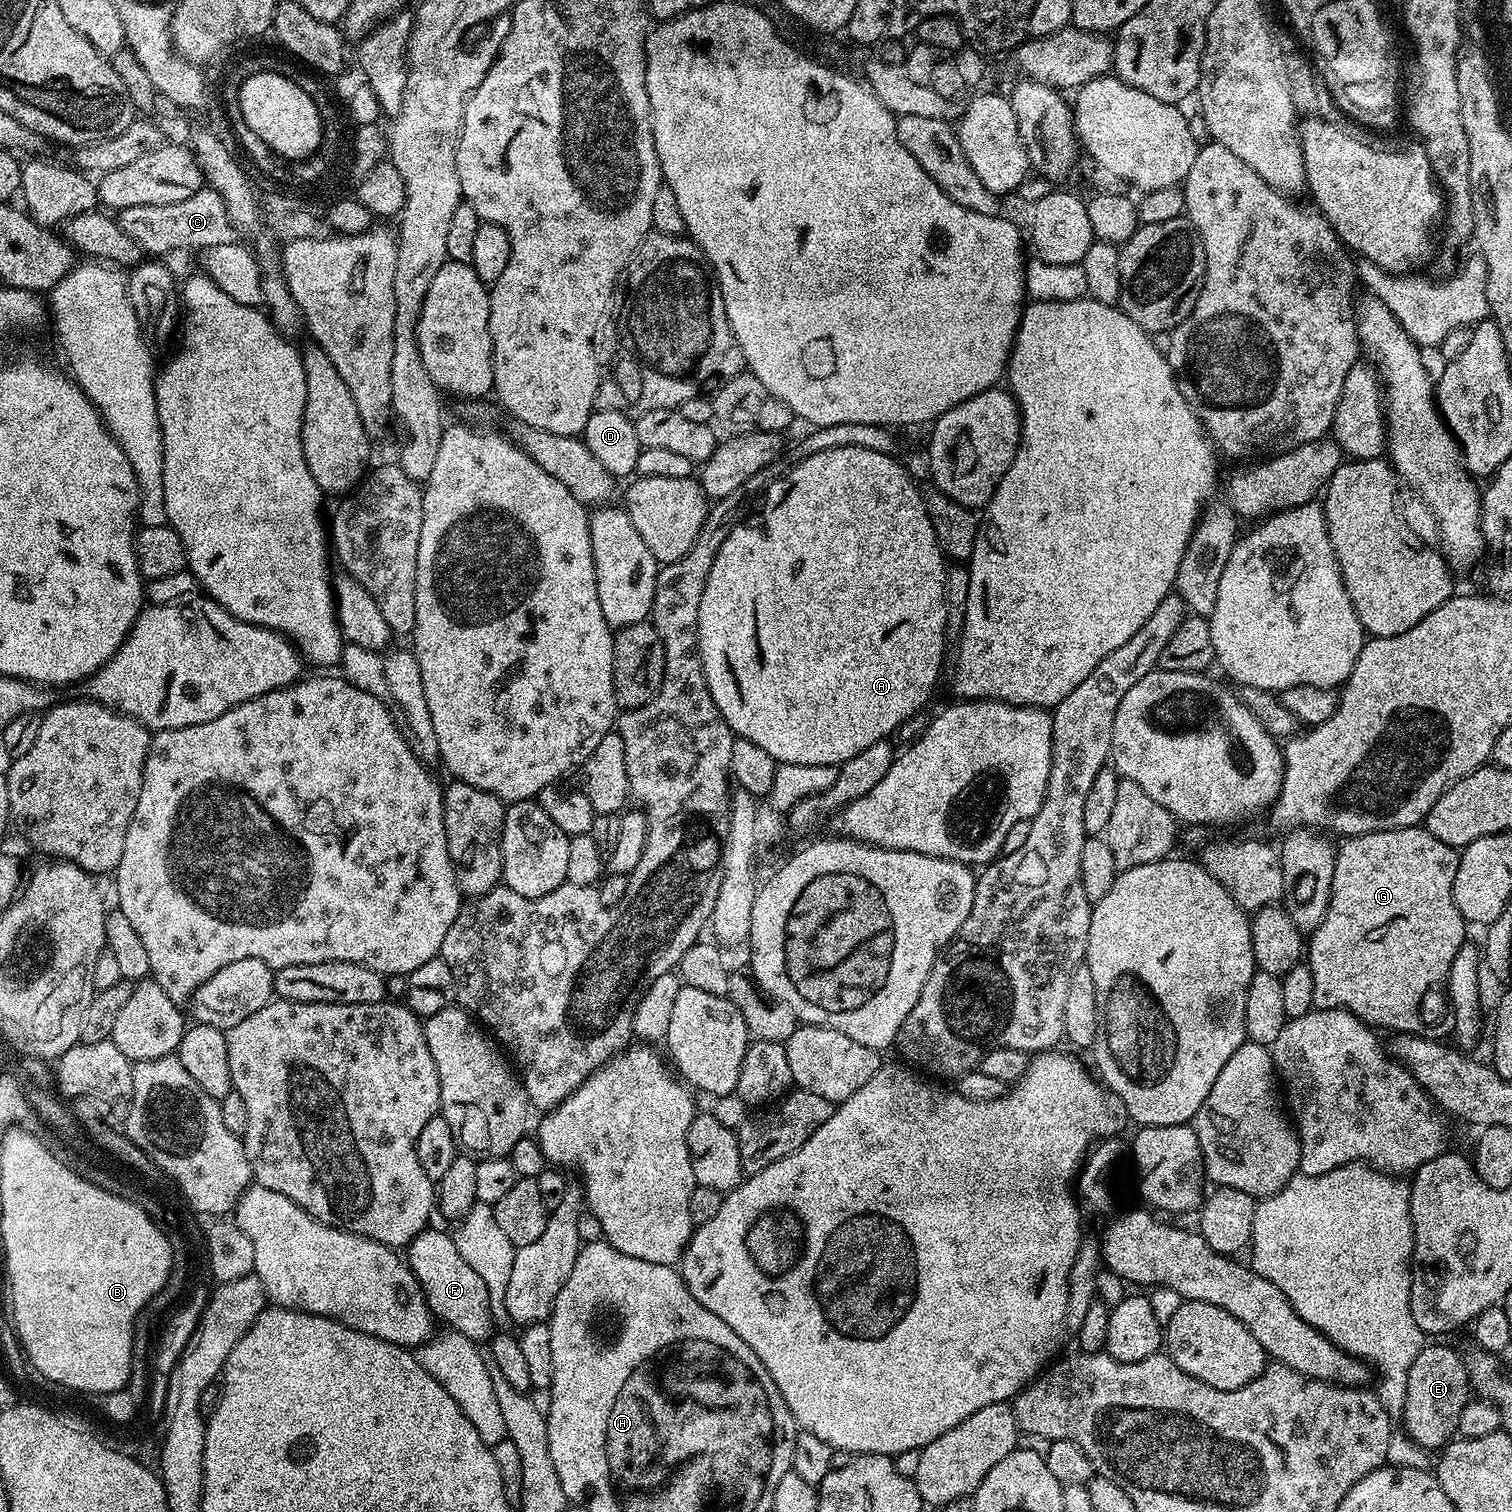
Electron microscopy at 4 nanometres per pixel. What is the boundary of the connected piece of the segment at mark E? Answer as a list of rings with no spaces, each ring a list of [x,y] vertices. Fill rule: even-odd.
[[[1432,1342],[1414,1358],[1410,1374],[1406,1378],[1406,1406],[1402,1421],[1408,1439],[1425,1450],[1440,1450],[1457,1435],[1458,1414],[1470,1399],[1468,1365],[1465,1357],[1452,1348]]]

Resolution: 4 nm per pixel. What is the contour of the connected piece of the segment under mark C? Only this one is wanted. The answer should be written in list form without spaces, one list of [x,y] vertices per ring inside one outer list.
[[[207,186],[199,188],[182,202],[165,204],[139,204],[119,209],[118,223],[122,231],[134,240],[141,253],[152,258],[164,258],[171,248],[194,248],[201,250],[210,246],[235,241],[238,229],[226,214],[226,202],[215,190]]]

